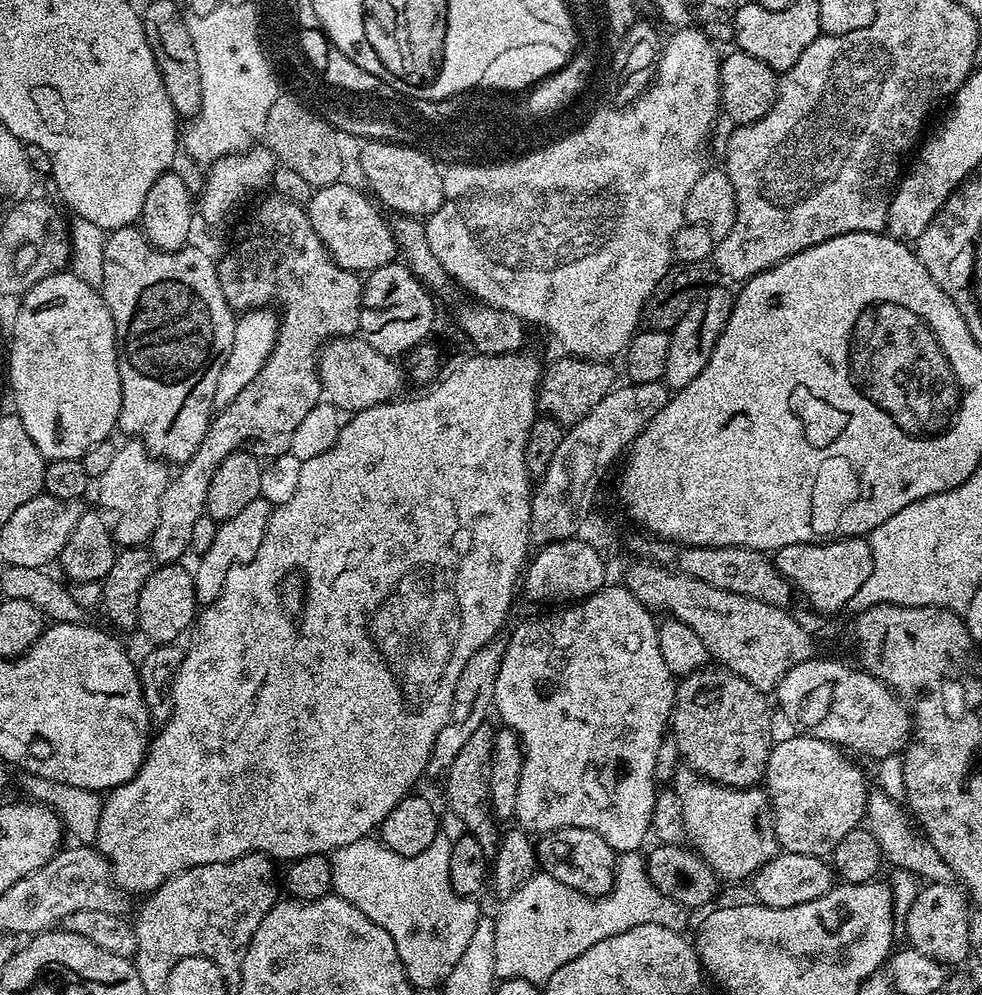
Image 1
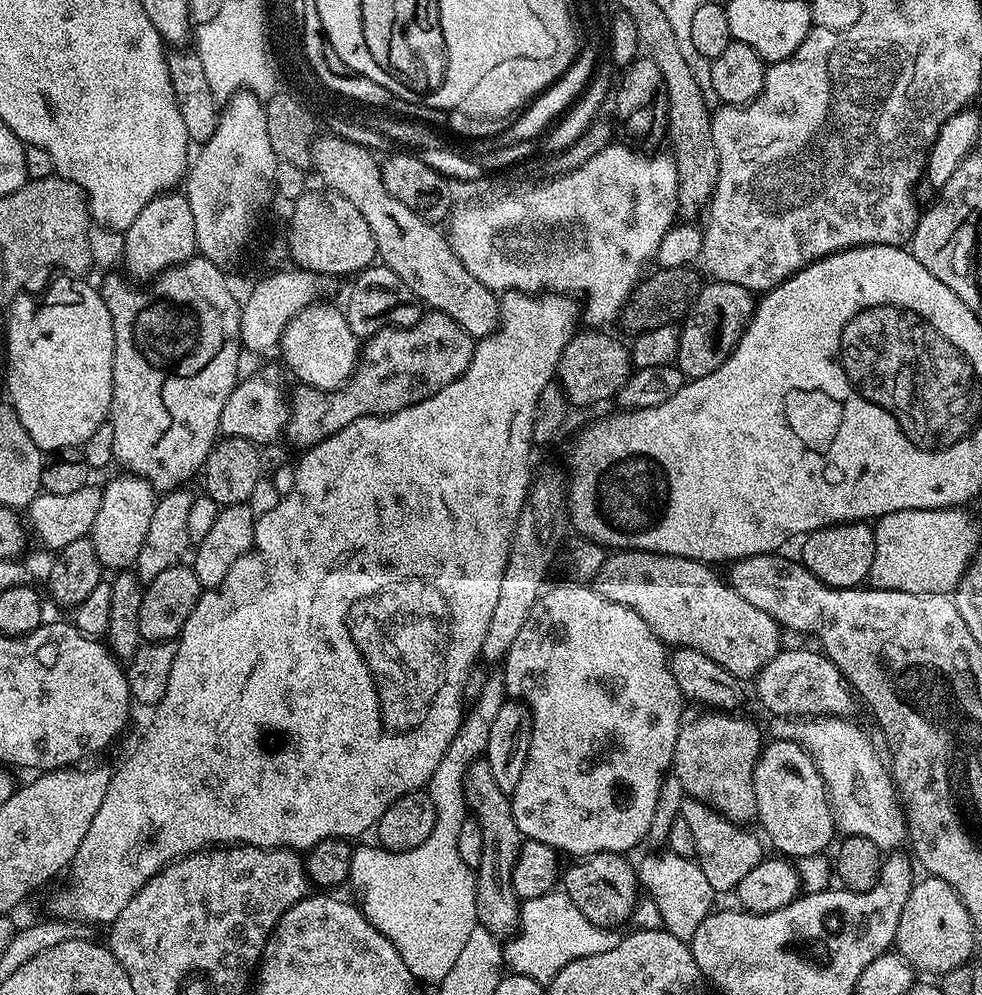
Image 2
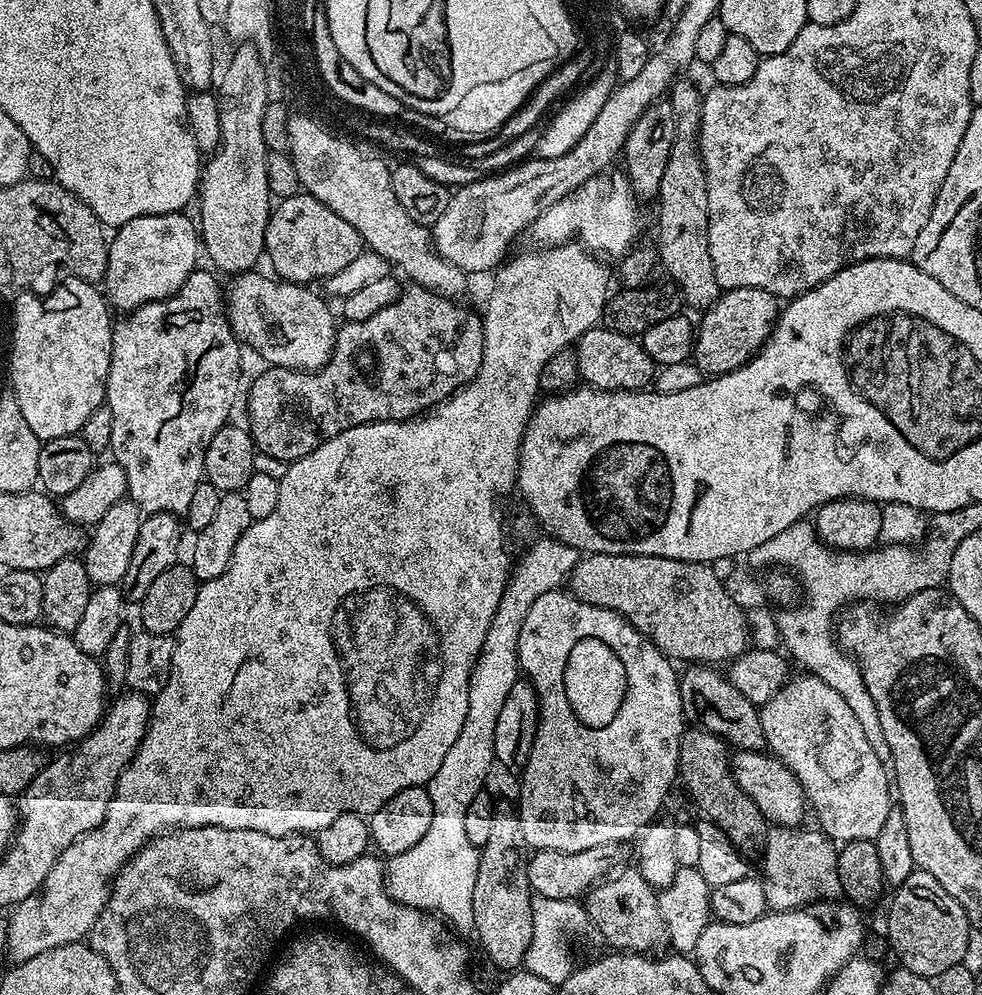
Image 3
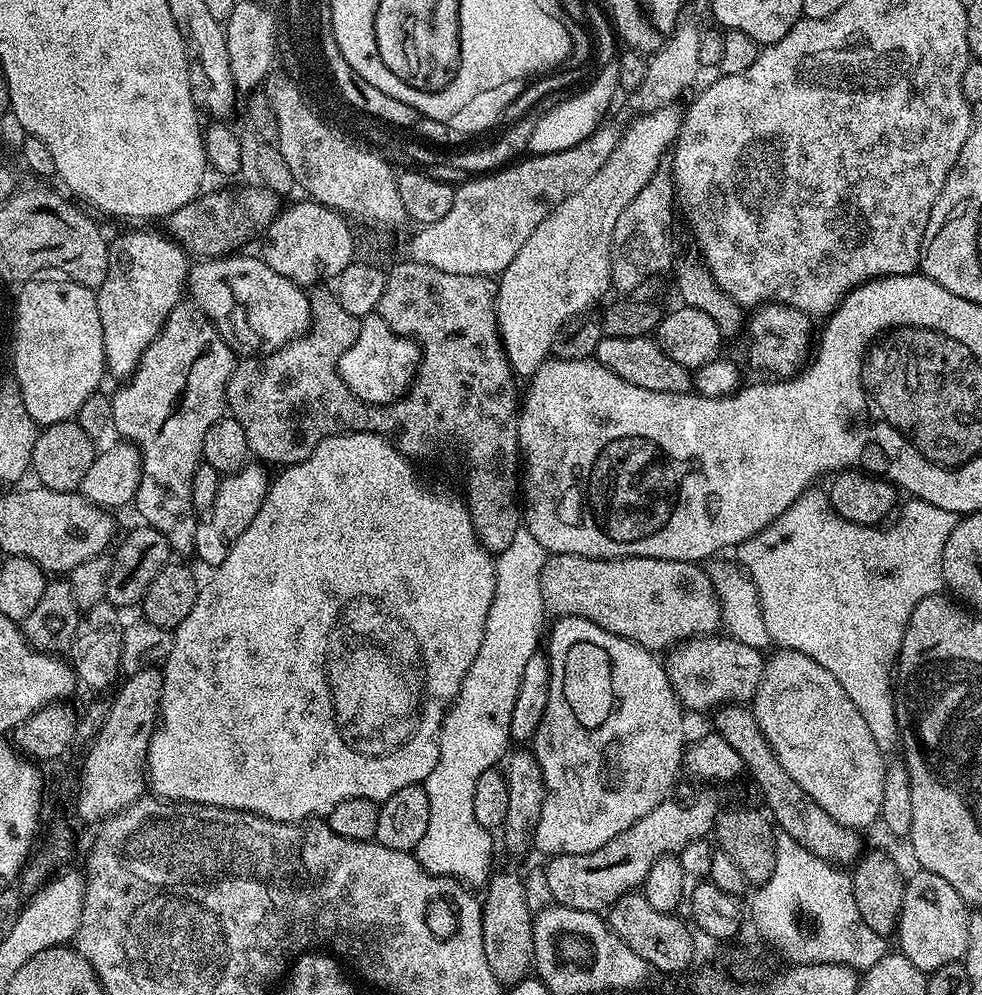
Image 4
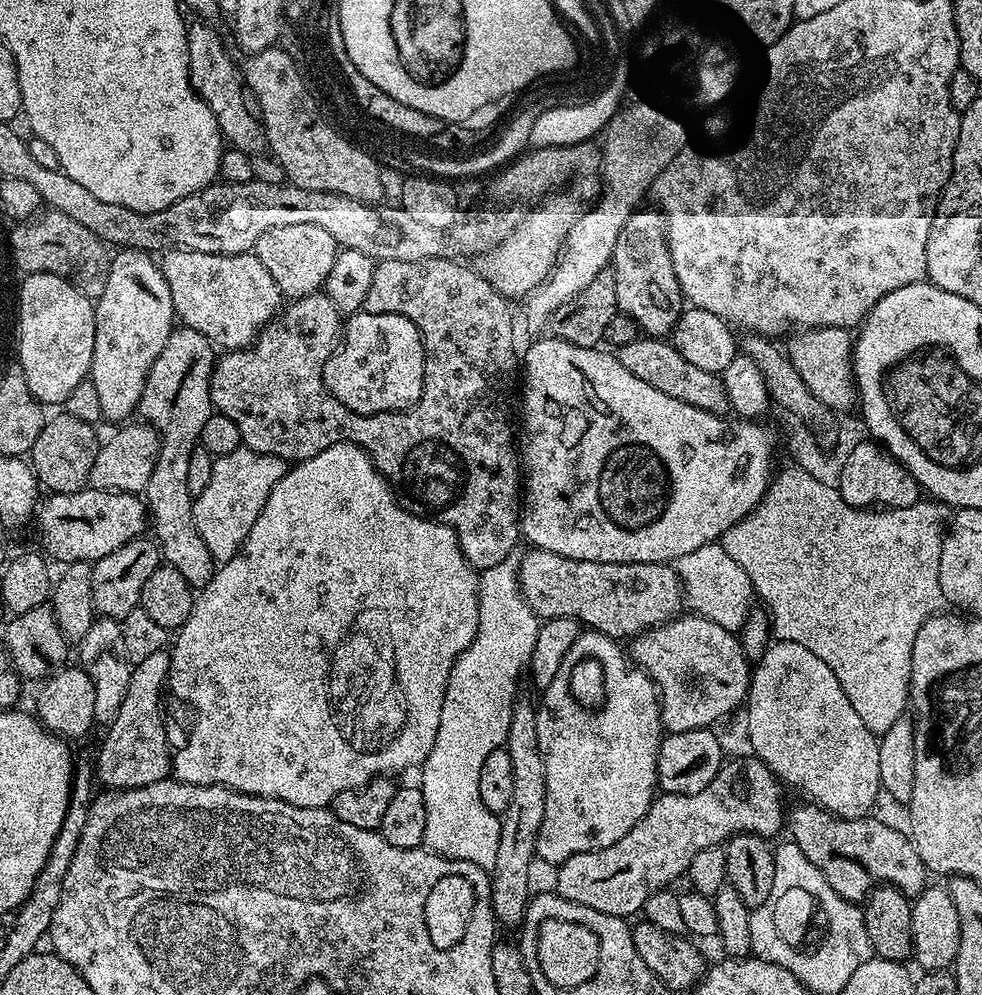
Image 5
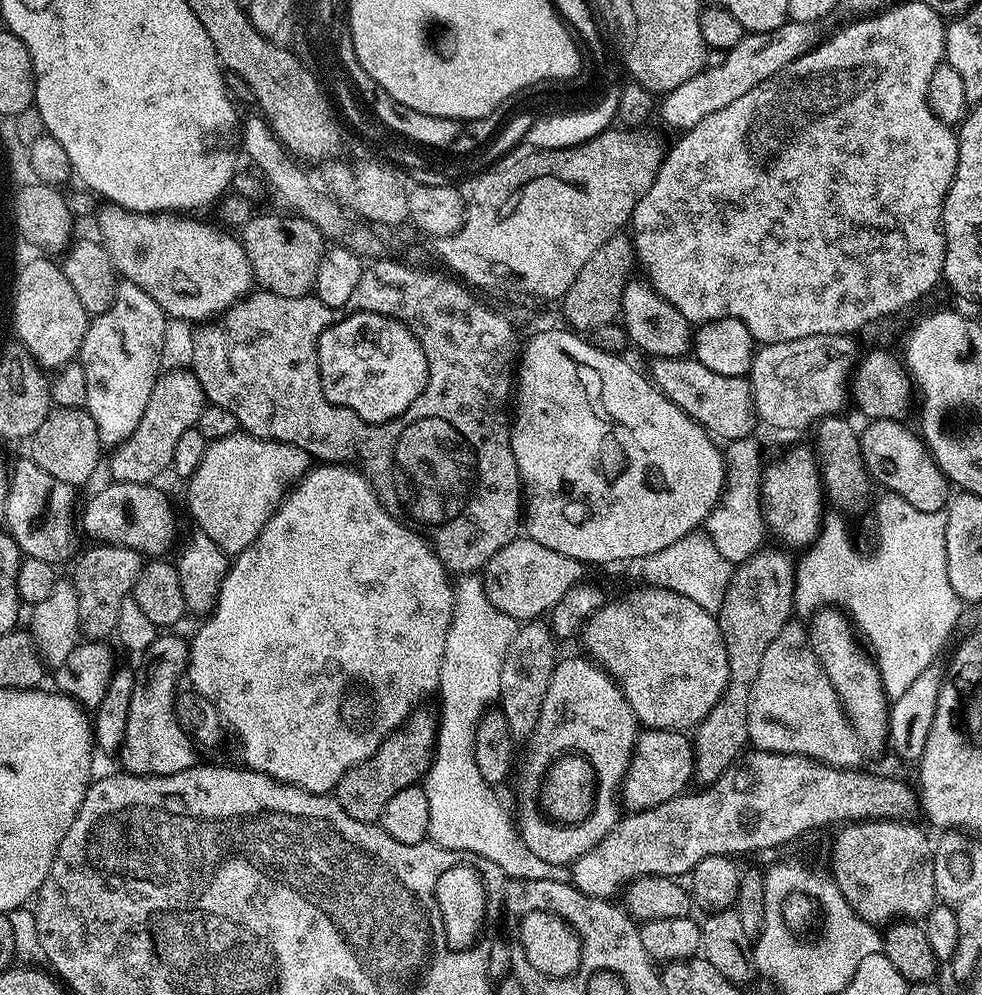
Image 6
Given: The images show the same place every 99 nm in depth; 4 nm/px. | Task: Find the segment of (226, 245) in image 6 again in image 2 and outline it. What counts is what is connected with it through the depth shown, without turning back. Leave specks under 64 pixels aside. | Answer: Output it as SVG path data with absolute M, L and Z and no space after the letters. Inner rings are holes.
M330 302L311 304L292 318L292 321L285 326L284 333L281 334L278 352L284 355L285 362L288 363L293 374L300 379L301 385L333 392L334 389L352 379L352 374L356 371L356 365L359 364L362 355L362 340L354 334L354 330L350 330L347 315L341 309L339 312L334 305L326 303Z

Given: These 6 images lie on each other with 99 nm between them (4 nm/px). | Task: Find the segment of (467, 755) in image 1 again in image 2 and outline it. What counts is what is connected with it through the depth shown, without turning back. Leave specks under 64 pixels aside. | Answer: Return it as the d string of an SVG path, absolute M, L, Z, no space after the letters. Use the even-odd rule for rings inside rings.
M478 758L468 765L464 779L464 801L468 803L469 813L478 822L478 826L482 830L482 862L478 862L478 866L474 870L476 873L476 919L480 926L492 932L497 938L508 938L520 926L522 901L514 890L512 875L514 874L514 862L520 853L522 837L518 830L518 822L514 822L510 796L503 793L501 787L494 782L490 762L485 758Z

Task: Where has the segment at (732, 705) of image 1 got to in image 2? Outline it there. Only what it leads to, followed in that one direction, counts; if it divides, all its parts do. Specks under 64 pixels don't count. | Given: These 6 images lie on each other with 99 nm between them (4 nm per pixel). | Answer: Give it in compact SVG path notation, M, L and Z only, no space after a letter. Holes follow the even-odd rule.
M707 706L685 707L678 730L678 742L674 742L672 755L671 775L682 782L685 793L691 799L700 800L716 812L721 812L724 817L735 824L751 825L757 819L756 799L754 798L754 770L760 757L762 739L760 728L752 720L747 720L740 714L729 714L713 710Z

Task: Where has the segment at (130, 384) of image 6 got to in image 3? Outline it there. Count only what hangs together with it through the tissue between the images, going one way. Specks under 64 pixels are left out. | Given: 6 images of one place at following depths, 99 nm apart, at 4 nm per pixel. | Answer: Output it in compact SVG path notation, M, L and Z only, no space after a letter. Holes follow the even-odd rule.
M183 211L167 212L166 214L150 214L139 216L130 222L120 225L111 233L108 240L108 265L104 271L102 292L113 309L131 310L141 308L155 300L166 300L176 295L176 291L186 282L192 272L197 271L196 248L198 252L198 228Z

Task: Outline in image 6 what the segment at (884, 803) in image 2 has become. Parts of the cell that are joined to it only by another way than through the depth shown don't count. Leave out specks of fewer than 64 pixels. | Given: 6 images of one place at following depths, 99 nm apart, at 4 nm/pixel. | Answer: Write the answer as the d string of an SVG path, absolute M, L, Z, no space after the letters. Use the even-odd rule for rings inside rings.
M799 619L788 620L786 626L766 648L758 678L751 688L750 705L747 707L747 732L749 743L759 751L806 756L834 768L855 769L861 765L859 763L864 747L841 706L833 684L812 652L805 623Z

